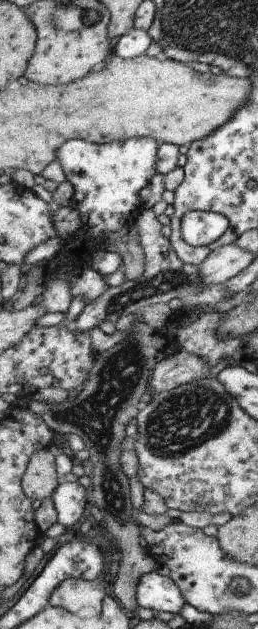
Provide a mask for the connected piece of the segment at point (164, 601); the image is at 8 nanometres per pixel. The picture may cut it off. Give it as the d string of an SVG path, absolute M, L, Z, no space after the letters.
M154 571L140 577L138 589L139 605L154 611L182 613L186 607L186 597L170 576Z

